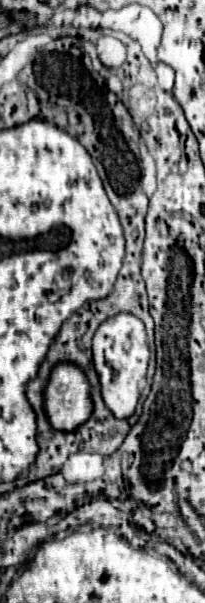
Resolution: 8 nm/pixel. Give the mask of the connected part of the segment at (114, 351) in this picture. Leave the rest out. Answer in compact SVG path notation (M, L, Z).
M117 314L99 324L95 338L92 340L92 356L95 370L101 380L101 396L107 408L117 418L129 418L135 412L139 400L139 382L145 380L147 362L149 362L149 346L145 336L145 326L137 316Z

